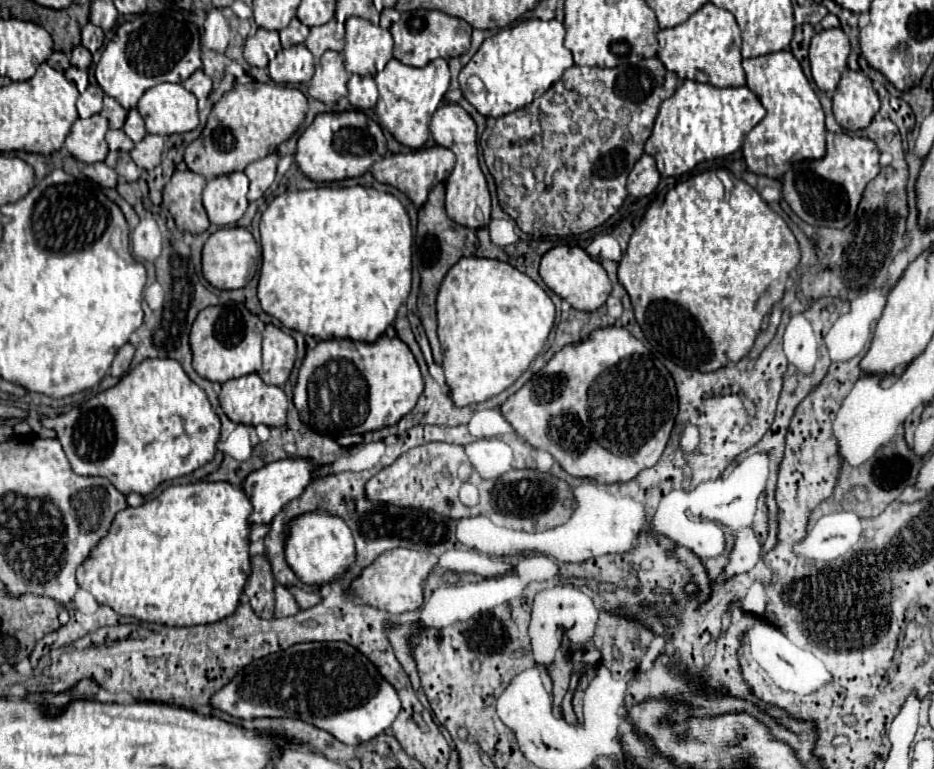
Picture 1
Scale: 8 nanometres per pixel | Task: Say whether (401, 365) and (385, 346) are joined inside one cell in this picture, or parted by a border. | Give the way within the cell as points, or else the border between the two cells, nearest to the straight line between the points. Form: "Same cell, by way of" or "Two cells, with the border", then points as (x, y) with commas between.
Same cell, by way of (403, 356)

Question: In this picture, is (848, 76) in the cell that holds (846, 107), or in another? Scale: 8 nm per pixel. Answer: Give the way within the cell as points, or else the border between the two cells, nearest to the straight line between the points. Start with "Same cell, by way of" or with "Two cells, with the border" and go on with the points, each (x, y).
Same cell, by way of (850, 91)

